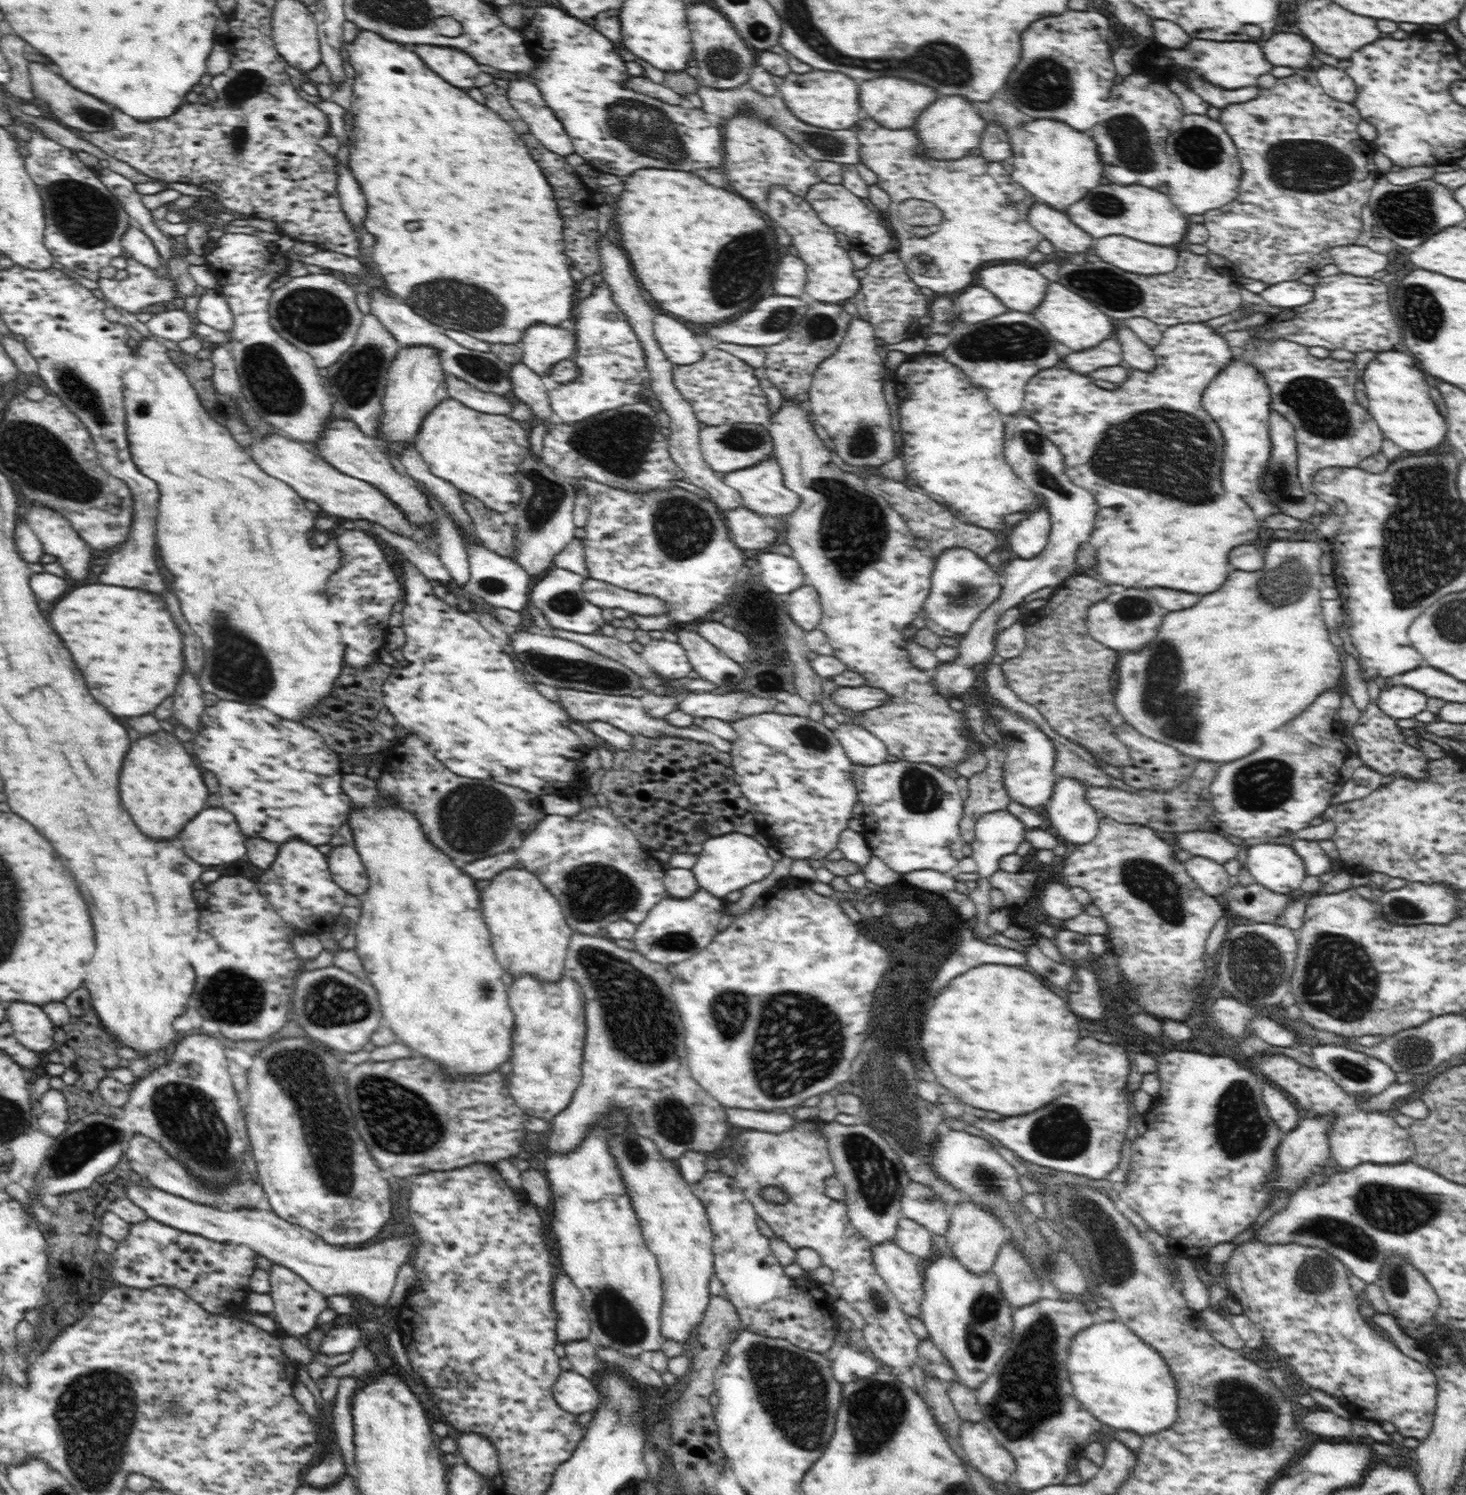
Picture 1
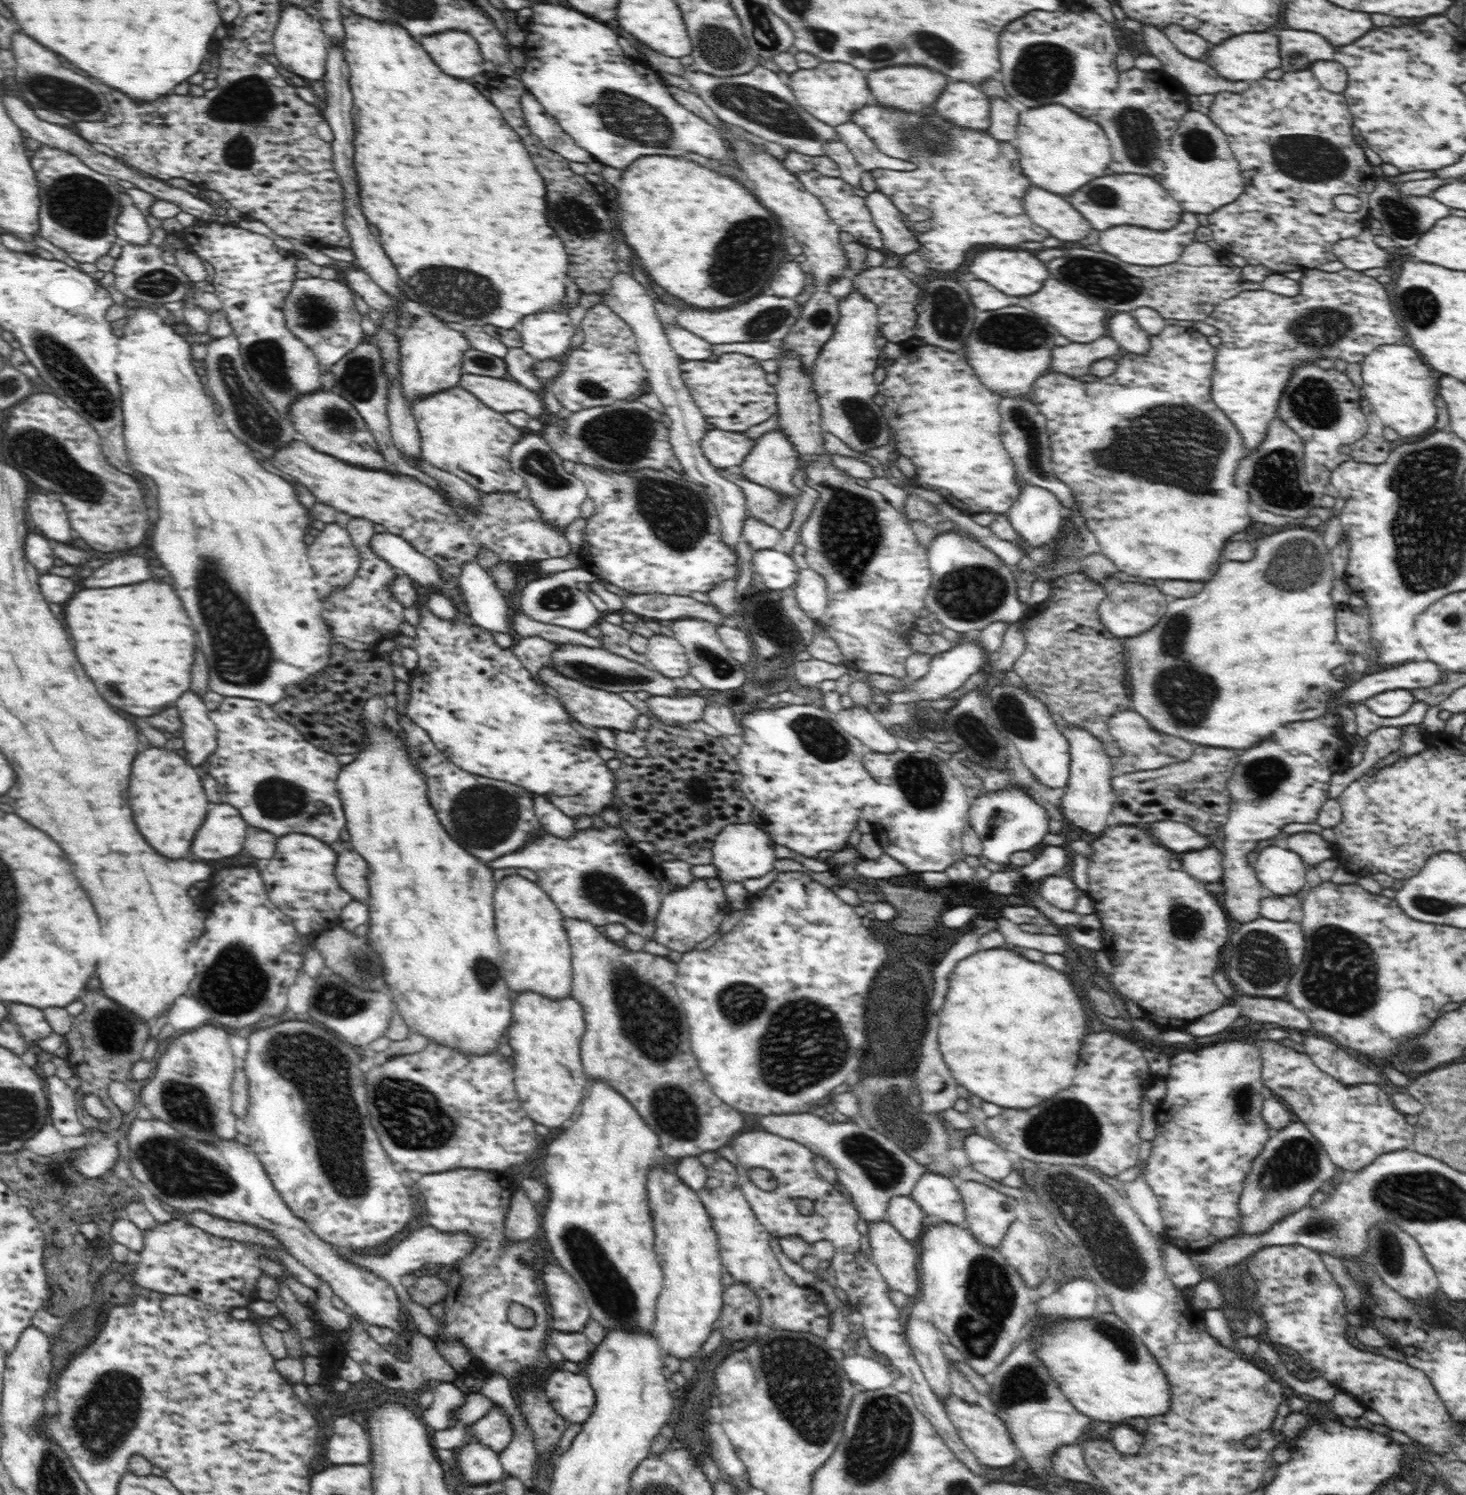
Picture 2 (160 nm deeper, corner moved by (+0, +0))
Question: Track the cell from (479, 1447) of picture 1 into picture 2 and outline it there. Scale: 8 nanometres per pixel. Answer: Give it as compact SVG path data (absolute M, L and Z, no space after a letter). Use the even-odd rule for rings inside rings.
M494 1405L486 1415L469 1425L471 1437L476 1437L480 1443L500 1454L513 1437L513 1425L510 1417L498 1405Z

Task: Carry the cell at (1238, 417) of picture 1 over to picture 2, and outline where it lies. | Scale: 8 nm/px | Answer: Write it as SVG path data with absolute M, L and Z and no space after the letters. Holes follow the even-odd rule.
M1314 268L1303 272L1299 286L1300 294L1296 296L1282 296L1264 289L1244 290L1228 300L1221 300L1205 320L1218 329L1221 340L1215 348L1212 400L1240 431L1246 454L1264 440L1271 420L1277 417L1280 396L1292 378L1292 372L1302 366L1302 362L1330 358L1361 363L1376 347L1401 345L1407 341L1402 323L1390 308L1390 294L1377 279L1350 269L1325 272Z

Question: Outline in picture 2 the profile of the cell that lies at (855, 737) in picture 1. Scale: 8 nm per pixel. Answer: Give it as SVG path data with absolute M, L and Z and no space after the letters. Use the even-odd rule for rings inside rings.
M856 706L843 708L834 715L835 721L848 731L855 739L860 740L864 748L869 752L880 752L890 754L896 752L896 738L886 731L875 714L871 713L866 707Z

